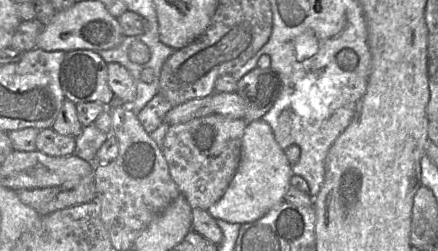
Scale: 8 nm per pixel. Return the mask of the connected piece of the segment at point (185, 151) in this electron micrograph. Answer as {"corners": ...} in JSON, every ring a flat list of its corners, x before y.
{"corners":[[217,114,169,126,161,151,172,179,191,208,207,211,224,195,240,163,246,127,244,119,231,119]]}

